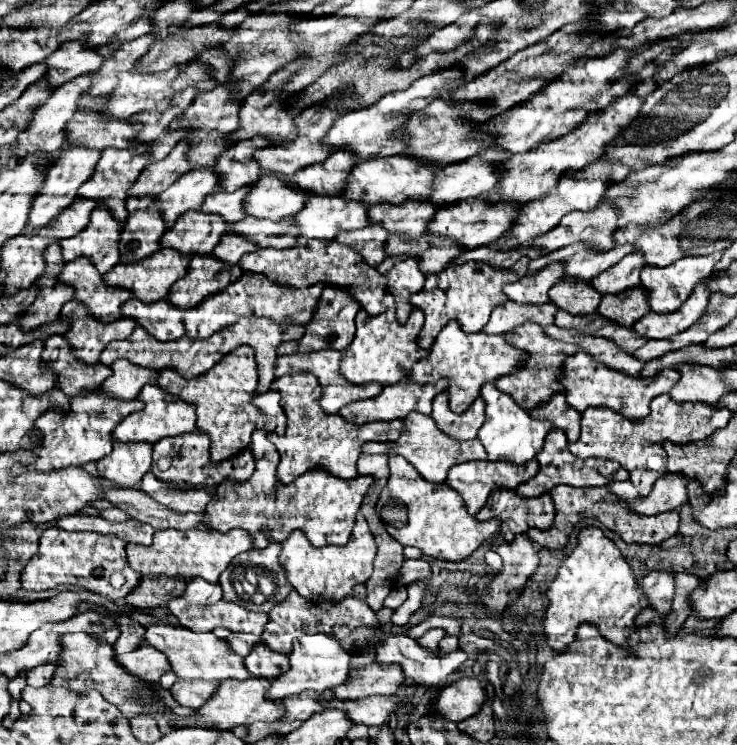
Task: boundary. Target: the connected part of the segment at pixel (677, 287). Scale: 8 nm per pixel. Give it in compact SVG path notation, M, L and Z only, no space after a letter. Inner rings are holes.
M721 251L713 253L713 255L703 255L703 257L683 257L667 267L659 267L655 269L655 265L645 265L641 271L641 283L643 287L649 289L649 307L655 313L673 313L675 309L681 307L681 303L691 295L691 291L695 289L695 285L703 279L707 279L713 273L715 263L721 259Z

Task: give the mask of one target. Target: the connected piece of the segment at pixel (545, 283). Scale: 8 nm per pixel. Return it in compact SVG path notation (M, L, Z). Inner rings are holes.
M551 265L551 269L543 269L543 273L535 273L535 277L523 277L515 283L507 283L503 291L509 299L519 303L547 303L551 285L561 277L563 265Z

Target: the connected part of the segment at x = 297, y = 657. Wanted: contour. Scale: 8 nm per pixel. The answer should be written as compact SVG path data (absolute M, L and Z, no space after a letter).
M303 635L293 641L293 651L289 653L289 671L275 677L273 685L267 693L267 699L283 699L291 695L299 695L307 689L313 689L317 693L325 689L333 689L347 681L351 671L351 653L341 647L341 643L331 635Z

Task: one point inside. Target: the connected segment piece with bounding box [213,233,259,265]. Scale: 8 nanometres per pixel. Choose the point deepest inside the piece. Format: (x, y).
(230, 248)

